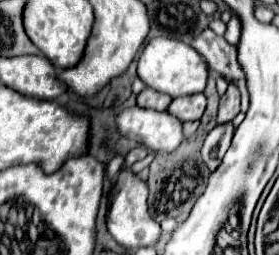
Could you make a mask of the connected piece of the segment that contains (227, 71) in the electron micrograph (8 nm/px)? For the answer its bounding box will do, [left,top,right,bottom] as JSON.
[191,29,249,113]

